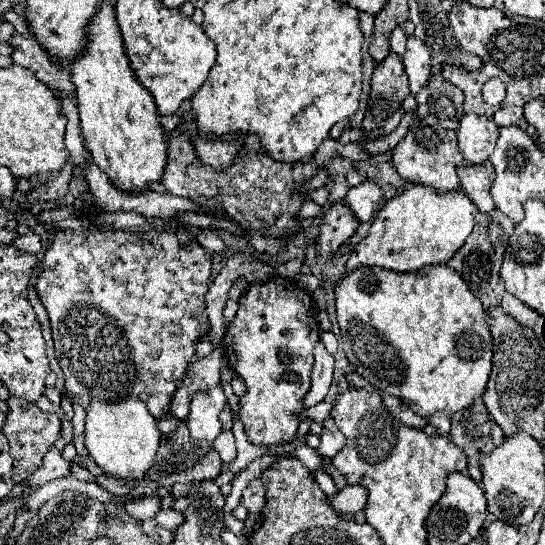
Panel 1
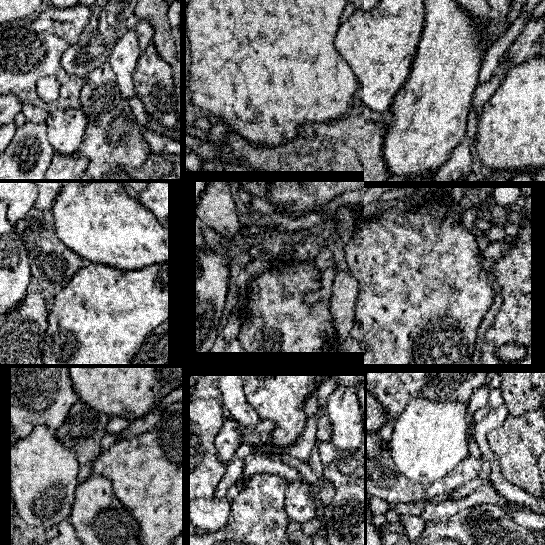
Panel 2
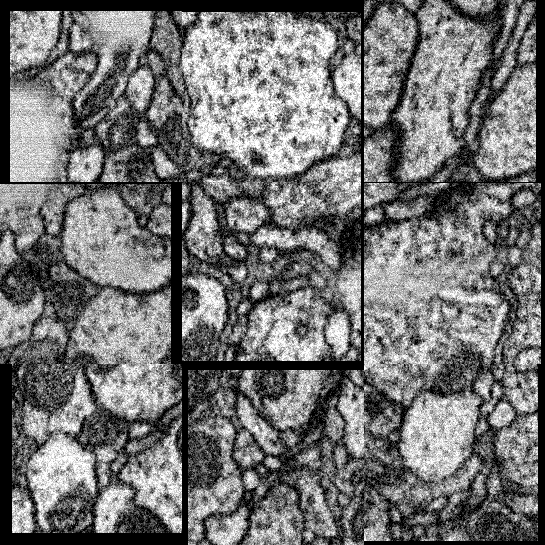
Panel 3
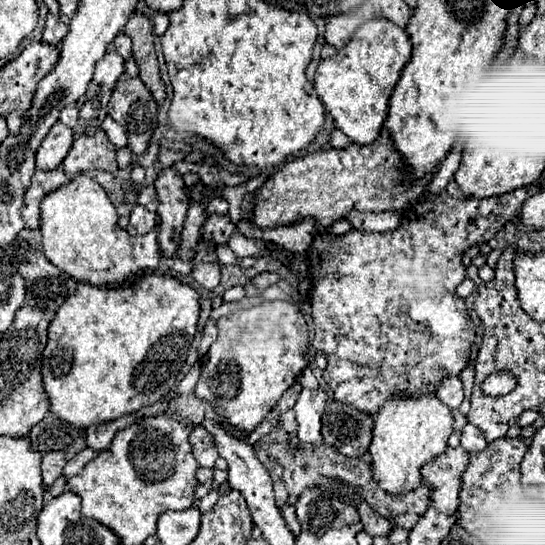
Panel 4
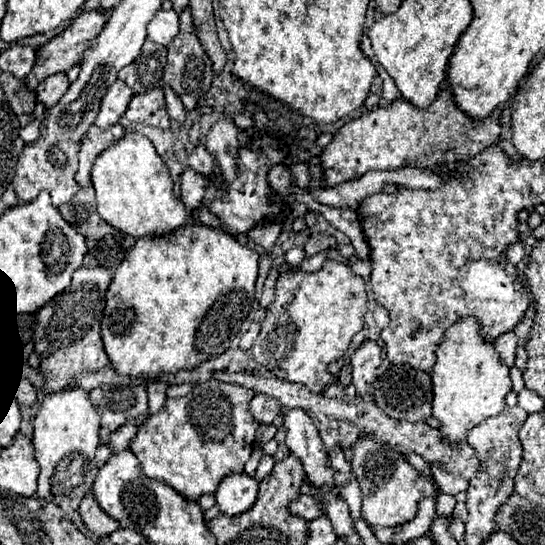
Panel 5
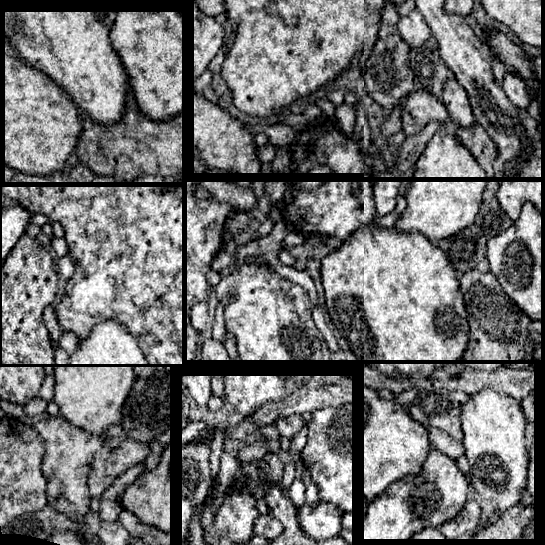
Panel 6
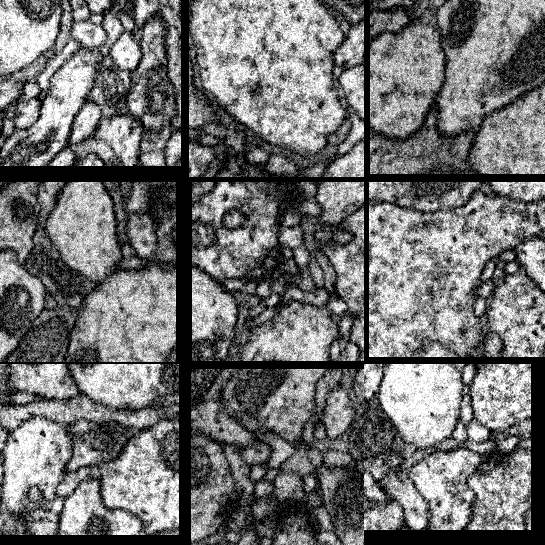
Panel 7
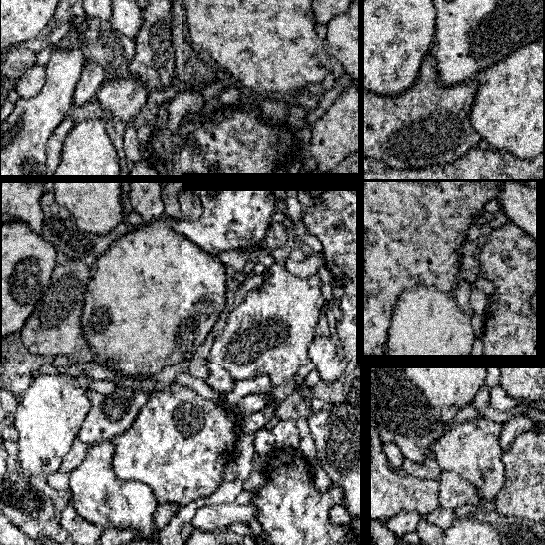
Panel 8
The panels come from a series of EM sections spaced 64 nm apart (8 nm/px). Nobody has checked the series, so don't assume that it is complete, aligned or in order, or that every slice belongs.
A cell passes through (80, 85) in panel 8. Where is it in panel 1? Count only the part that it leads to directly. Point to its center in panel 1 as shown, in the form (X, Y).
(478, 134)

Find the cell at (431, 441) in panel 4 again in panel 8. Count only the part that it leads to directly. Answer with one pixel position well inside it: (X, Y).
(429, 340)

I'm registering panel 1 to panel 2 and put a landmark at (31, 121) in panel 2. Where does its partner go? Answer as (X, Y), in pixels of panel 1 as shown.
(511, 124)

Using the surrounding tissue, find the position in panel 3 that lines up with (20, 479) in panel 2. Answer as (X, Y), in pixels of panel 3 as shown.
(38, 492)

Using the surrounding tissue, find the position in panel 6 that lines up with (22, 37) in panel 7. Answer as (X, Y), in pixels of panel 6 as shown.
(517, 10)

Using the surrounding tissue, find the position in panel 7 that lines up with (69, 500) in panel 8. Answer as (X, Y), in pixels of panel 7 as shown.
(58, 528)

